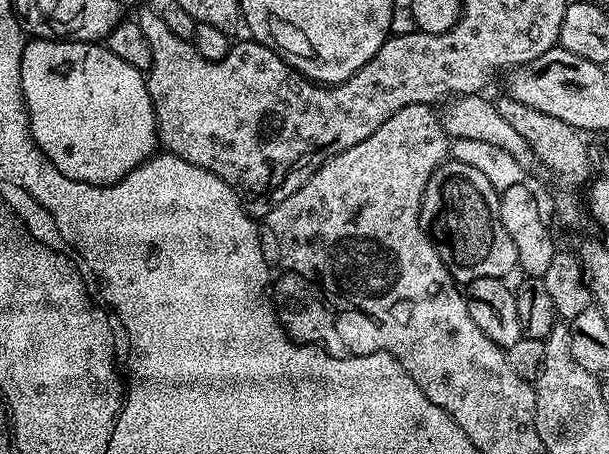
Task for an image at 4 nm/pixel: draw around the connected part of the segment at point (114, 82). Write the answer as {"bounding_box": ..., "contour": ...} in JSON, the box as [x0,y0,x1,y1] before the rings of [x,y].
{"bounding_box":[22,39,159,185],"contour":[[[34,39],[22,53],[22,94],[30,116],[30,133],[38,149],[68,179],[93,185],[115,185],[124,175],[155,156],[159,148],[154,104],[143,70],[112,55],[105,44],[92,41],[52,41]]]}

